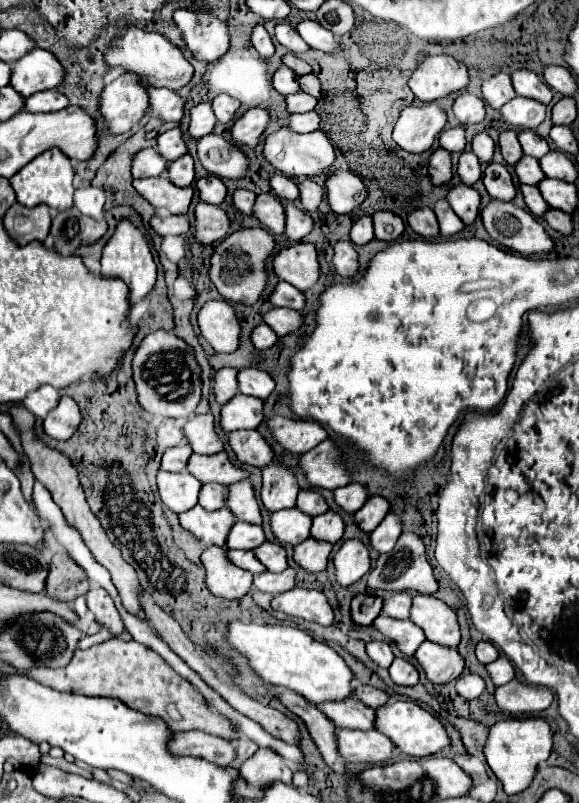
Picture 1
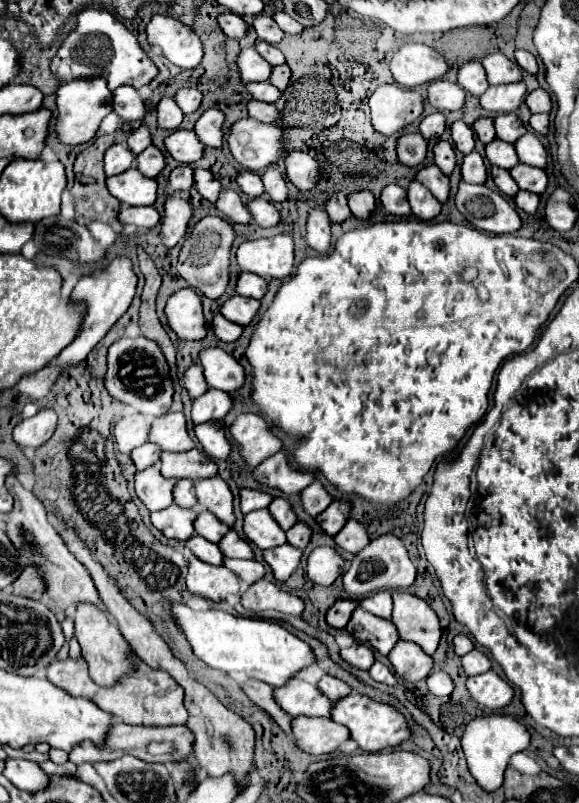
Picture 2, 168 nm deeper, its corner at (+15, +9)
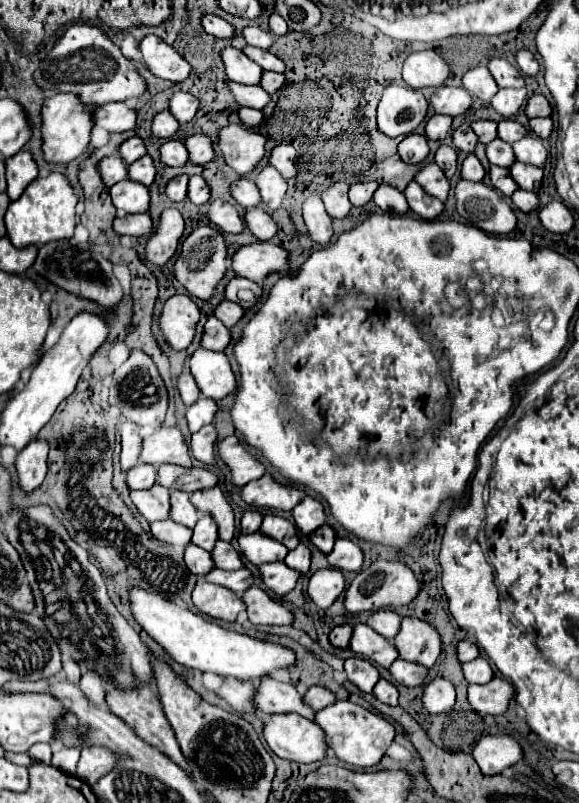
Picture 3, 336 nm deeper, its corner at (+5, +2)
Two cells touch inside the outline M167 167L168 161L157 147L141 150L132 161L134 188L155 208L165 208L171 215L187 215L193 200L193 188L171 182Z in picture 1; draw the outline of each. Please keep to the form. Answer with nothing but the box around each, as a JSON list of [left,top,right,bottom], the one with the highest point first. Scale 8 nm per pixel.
[[132,147,168,179],[133,173,193,215]]

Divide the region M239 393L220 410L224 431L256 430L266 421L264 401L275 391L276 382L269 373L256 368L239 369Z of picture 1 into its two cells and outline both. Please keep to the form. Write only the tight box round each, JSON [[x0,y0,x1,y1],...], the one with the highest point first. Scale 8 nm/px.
[[239,368,276,401],[220,393,266,431]]

